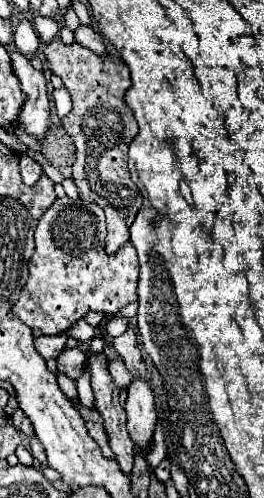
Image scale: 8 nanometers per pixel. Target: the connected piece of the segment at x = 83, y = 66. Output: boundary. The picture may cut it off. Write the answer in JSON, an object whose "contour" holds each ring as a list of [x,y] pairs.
{"contour":[[[53,39],[45,47],[45,61],[49,71],[59,75],[71,93],[73,109],[61,123],[77,147],[73,179],[83,201],[103,207],[107,217],[105,251],[111,255],[129,241],[129,227],[141,207],[141,191],[127,167],[127,147],[137,135],[137,121],[123,103],[123,93],[131,87],[129,67],[117,55],[93,55],[87,47],[79,43],[65,45],[61,39]]]}

